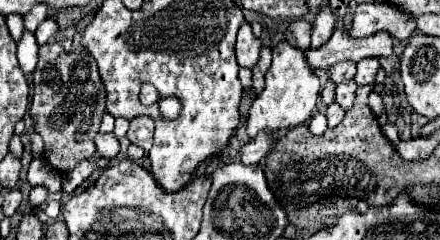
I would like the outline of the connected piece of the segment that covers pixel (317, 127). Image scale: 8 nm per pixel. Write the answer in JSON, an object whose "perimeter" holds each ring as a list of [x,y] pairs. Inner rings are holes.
{"perimeter":[[[315,112],[311,122],[309,122],[309,128],[313,134],[323,134],[327,130],[327,118],[323,112]]]}

